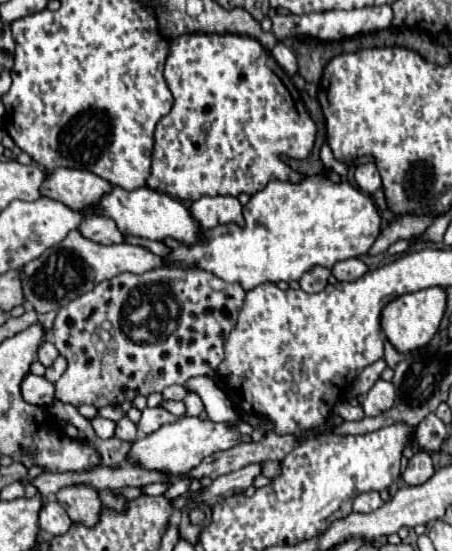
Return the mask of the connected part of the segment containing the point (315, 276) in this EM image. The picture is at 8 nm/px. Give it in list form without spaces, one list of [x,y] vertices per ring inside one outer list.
[[[315,265],[315,269],[309,269],[301,279],[299,285],[307,293],[319,293],[327,285],[327,277],[331,275],[329,269],[323,269],[321,265]]]

